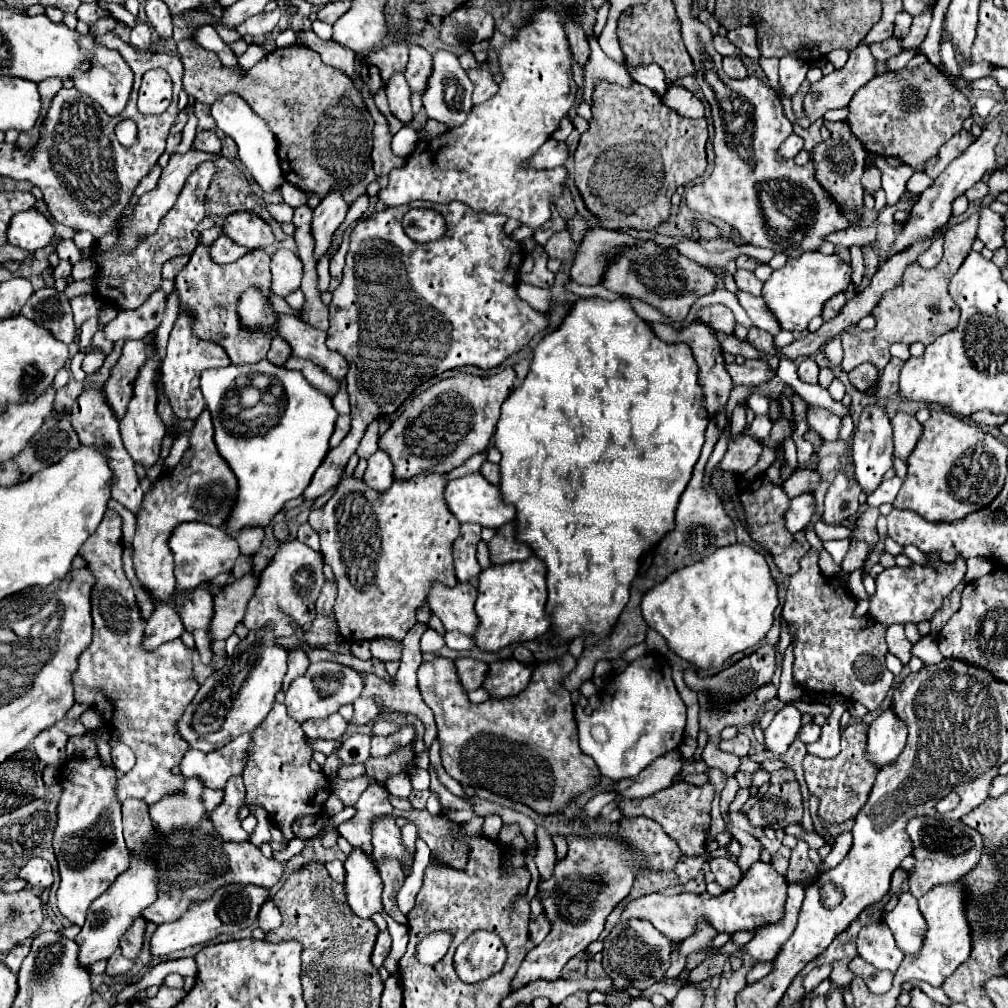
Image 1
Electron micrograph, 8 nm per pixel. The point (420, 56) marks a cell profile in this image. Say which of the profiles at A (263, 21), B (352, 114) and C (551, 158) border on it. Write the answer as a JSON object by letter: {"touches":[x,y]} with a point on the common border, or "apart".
{"A":"apart","B":"apart","C":"apart"}

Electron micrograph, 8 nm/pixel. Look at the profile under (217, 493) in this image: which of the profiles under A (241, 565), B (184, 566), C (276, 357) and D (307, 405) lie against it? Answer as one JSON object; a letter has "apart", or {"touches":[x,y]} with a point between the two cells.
{"A":"apart","B":{"touches":[171,549]},"C":"apart","D":{"touches":[226,463]}}

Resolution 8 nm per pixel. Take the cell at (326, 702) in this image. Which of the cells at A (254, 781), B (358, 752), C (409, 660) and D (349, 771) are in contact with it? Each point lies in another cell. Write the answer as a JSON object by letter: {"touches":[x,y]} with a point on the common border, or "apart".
{"A":{"touches":[291,715]},"B":"apart","C":{"touches":[363,684]},"D":"apart"}

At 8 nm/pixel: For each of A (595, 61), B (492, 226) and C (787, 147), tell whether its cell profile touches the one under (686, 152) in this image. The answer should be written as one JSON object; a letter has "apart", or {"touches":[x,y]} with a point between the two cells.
{"A":{"touches":[607,82]},"B":"apart","C":"apart"}

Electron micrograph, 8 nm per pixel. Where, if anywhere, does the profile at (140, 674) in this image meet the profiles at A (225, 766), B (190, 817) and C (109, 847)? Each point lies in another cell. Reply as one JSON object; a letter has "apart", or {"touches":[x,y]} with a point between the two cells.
{"A":{"touches":[182,757]},"B":{"touches":[170,792]},"C":{"touches":[115,791]}}

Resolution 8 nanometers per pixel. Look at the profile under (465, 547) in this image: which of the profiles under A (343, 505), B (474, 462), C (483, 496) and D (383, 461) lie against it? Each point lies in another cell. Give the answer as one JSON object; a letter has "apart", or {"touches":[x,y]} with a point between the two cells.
{"A":{"touches":[453,555]},"B":"apart","C":{"touches":[473,522]},"D":"apart"}

